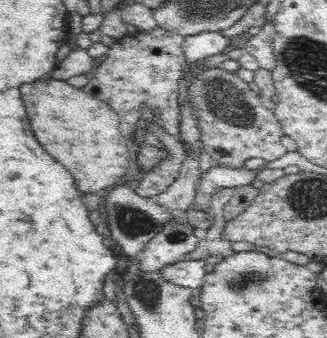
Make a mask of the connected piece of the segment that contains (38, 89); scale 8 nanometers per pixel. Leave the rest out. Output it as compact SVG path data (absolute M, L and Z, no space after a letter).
M51 75L42 79L36 78L34 82L22 82L20 94L36 140L52 158L56 158L74 176L80 194L102 194L118 184L132 164L132 152L131 141L121 134L120 118L114 109L86 91L70 86L66 81Z

